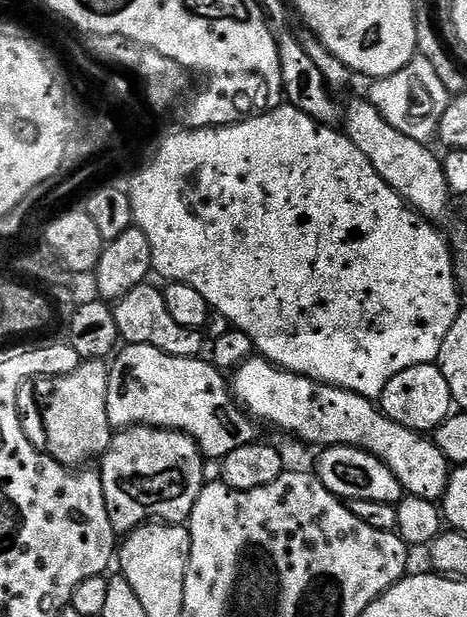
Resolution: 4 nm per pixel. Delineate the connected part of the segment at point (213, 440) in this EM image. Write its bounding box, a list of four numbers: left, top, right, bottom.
[107,344,258,460]

